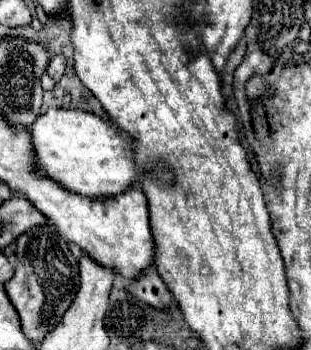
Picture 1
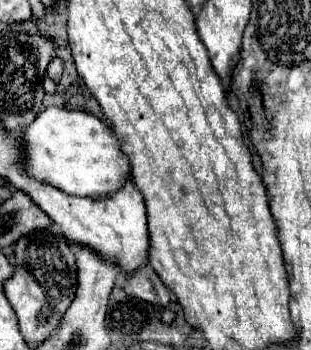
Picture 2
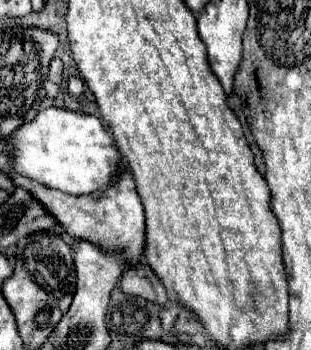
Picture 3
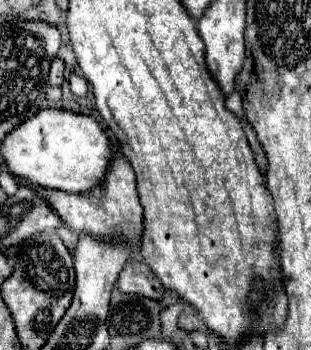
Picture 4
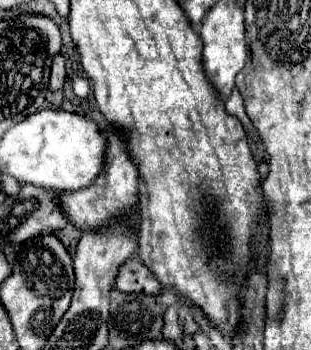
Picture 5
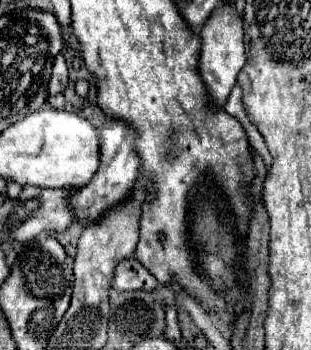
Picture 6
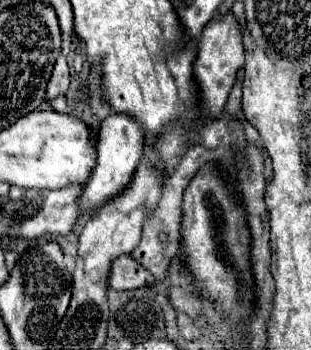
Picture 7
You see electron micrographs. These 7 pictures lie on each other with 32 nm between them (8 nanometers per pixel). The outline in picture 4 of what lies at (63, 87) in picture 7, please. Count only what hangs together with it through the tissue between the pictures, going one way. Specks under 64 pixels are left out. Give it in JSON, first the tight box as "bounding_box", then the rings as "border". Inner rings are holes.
{"bounding_box":[48,58,64,86],"border":[[[54,58],[52,60],[48,78],[50,78],[50,84],[52,86],[62,86],[62,82],[64,82],[64,62],[60,58]]]}

